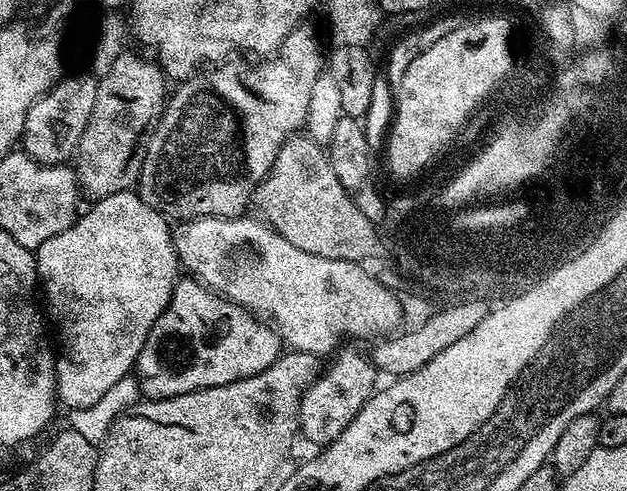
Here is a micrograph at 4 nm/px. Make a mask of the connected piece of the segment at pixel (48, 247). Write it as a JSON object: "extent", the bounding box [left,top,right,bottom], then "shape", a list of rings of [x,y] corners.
{"extent":[34,189,178,412],"shape":[[[135,189],[114,192],[114,196],[106,196],[91,203],[88,211],[81,213],[75,222],[66,228],[66,232],[58,232],[58,236],[50,236],[50,240],[40,243],[34,253],[36,255],[36,273],[39,285],[42,287],[42,294],[48,297],[48,306],[52,309],[52,318],[56,321],[56,330],[60,333],[60,350],[56,354],[56,396],[61,407],[71,412],[78,408],[90,408],[90,404],[98,404],[102,396],[106,396],[109,388],[114,388],[118,380],[129,377],[133,373],[136,360],[146,344],[146,336],[150,328],[154,328],[154,320],[162,316],[162,312],[168,307],[168,301],[172,290],[178,281],[178,259],[176,249],[172,246],[173,227],[165,215],[160,214],[150,204],[141,200]]]}

